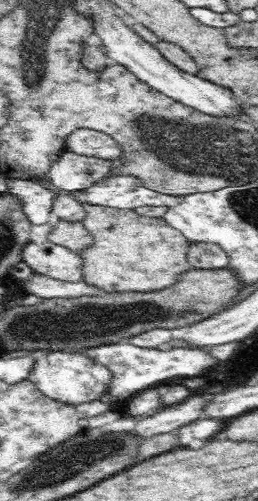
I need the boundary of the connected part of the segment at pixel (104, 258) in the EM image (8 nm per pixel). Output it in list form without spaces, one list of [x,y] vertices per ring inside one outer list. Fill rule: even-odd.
[[[94,205],[82,206],[86,211],[86,219],[82,225],[92,236],[90,248],[82,249],[82,275],[84,281],[106,293],[126,293],[126,292],[154,292],[168,288],[174,283],[178,283],[180,275],[193,269],[187,261],[188,251],[192,243],[174,230],[165,218],[154,218],[139,215],[134,210],[118,210],[110,207]]]

